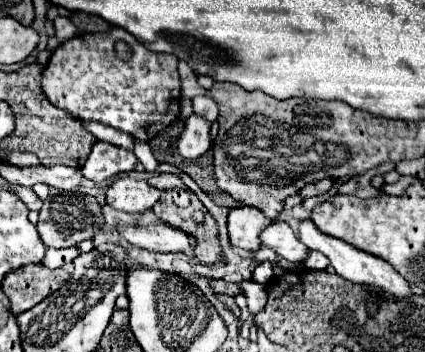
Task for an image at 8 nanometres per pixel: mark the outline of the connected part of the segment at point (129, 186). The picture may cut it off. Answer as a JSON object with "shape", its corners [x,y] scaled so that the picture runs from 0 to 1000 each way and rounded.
{"shape":[[[311,503],[273,509],[249,543],[249,577],[296,605],[334,605],[344,594],[358,594],[372,565],[376,543],[367,531]]]}

